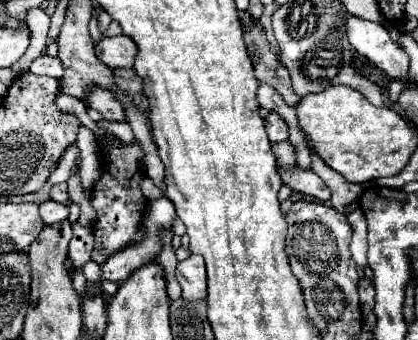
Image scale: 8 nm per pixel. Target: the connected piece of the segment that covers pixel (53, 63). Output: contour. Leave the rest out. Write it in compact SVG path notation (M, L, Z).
M39 56L31 62L29 66L29 72L33 74L39 74L39 76L53 76L53 78L61 78L63 76L63 64L59 62L59 58L53 58L53 56Z

